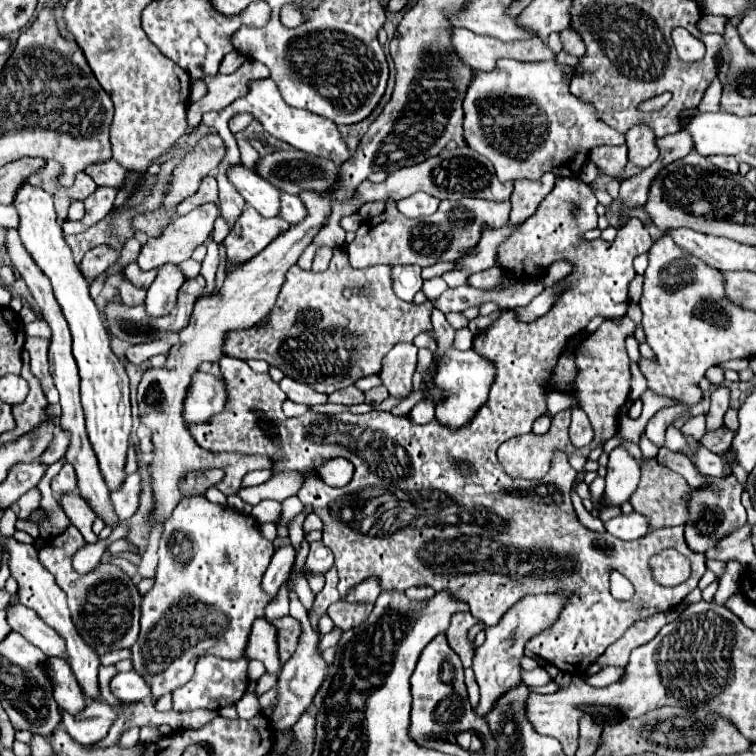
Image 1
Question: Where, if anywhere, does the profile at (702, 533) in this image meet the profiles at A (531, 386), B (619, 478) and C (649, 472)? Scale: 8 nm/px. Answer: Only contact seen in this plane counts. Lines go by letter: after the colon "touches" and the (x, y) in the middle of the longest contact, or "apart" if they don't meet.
A: touches (687, 543)
B: apart
C: touches (688, 508)

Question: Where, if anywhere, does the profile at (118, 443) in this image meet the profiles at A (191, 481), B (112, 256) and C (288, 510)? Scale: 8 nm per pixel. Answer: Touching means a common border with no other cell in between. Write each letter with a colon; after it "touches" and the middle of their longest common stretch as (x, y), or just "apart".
A: apart
B: touches (81, 272)
C: apart

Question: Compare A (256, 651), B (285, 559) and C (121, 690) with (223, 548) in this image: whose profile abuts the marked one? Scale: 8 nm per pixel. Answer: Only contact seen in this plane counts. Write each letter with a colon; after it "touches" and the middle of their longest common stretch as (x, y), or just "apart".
A: touches (249, 635)
B: touches (264, 574)
C: touches (145, 682)

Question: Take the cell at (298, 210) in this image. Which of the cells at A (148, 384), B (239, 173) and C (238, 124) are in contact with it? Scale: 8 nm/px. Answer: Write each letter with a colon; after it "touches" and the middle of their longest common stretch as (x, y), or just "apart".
A: touches (306, 212)
B: touches (280, 203)
C: apart

